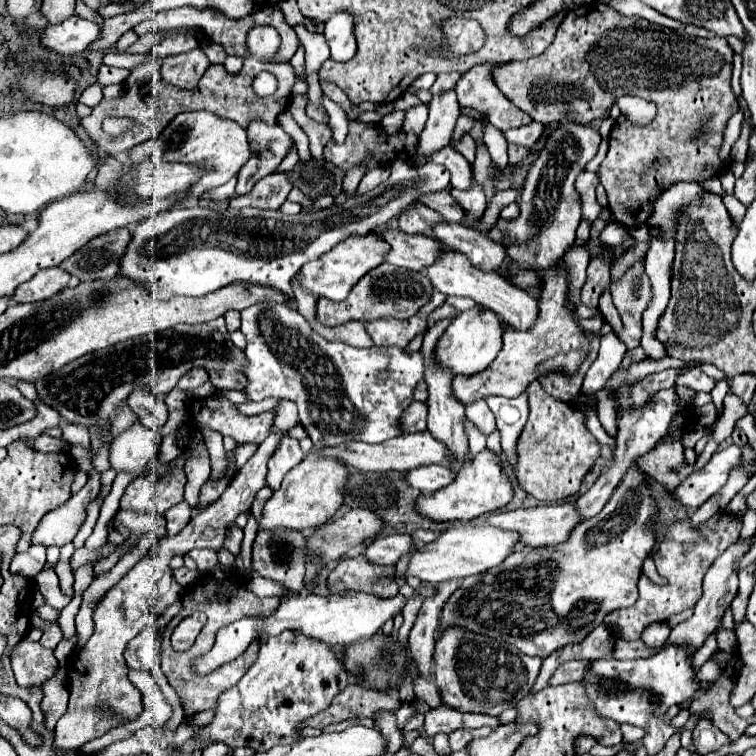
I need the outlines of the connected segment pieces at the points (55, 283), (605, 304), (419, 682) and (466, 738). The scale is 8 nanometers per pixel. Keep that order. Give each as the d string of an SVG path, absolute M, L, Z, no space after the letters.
M59 266L51 268L51 270L39 270L39 274L35 274L35 278L23 282L23 286L19 286L19 290L15 290L13 300L19 304L41 302L41 300L55 296L59 290L63 290L67 286L67 282L69 282L69 274L63 272Z
M609 288L603 292L598 304L598 308L600 309L603 318L605 318L605 322L611 324L611 328L613 328L614 332L619 332L619 330L621 330L621 318L612 302Z
M413 676L412 685L415 688L415 696L421 698L423 702L427 702L431 708L439 708L443 704L435 684L429 684L425 678L420 676Z
M461 728L461 730L455 730L449 734L449 746L451 746L451 752L457 752L457 750L463 750L467 746L467 742L471 742L471 738L481 738L481 736L487 736L491 732L491 728L477 728L477 730L467 730L467 728Z

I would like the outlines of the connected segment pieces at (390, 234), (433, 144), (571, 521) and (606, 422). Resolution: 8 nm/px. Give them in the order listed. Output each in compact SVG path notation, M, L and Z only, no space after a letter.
M397 228L375 230L379 238L391 244L391 250L385 254L385 262L409 270L425 270L437 260L441 244L425 234L405 234Z
M445 90L441 94L433 96L433 100L429 104L429 120L427 120L425 130L421 134L417 158L413 160L413 166L423 166L423 162L427 162L427 158L435 150L449 146L455 122L461 114L459 108L461 106L459 106L453 90Z
M565 502L565 504L549 504L549 506L535 506L535 508L517 508L517 510L501 510L495 512L487 524L501 528L501 530L511 530L517 532L521 538L521 544L527 546L553 546L557 542L565 542L567 534L577 526L579 516L573 508L573 502Z
M601 396L597 402L597 414L601 424L605 426L607 434L617 434L617 422L615 422L615 402L611 402L611 396Z

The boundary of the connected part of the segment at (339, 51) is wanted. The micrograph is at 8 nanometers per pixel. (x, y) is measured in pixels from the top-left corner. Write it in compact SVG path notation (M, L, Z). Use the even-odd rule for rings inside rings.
M335 12L331 20L325 22L325 38L331 48L331 58L337 62L347 62L357 52L351 14Z

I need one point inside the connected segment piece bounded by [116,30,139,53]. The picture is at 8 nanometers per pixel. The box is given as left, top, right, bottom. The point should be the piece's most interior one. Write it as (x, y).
(127, 39)

